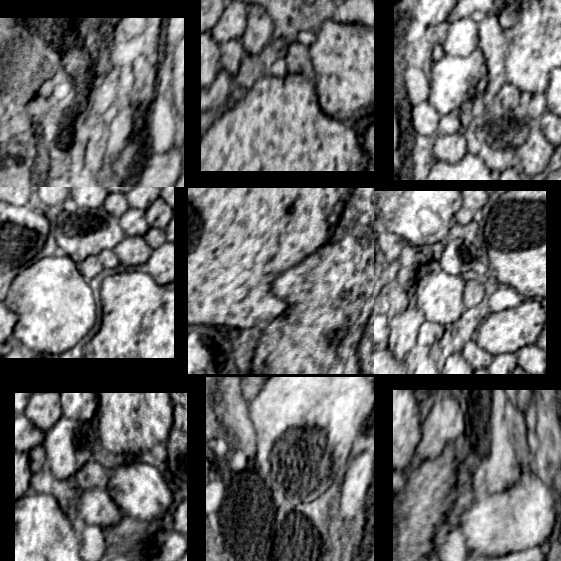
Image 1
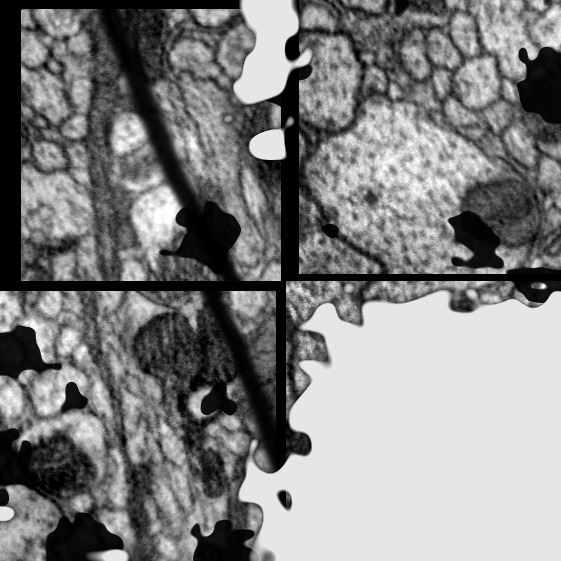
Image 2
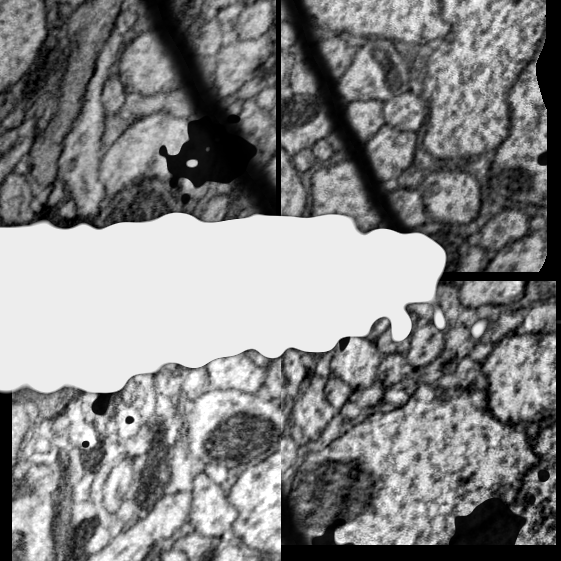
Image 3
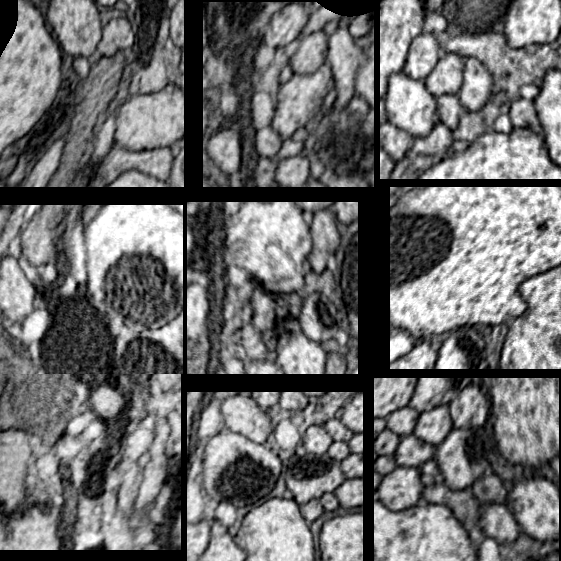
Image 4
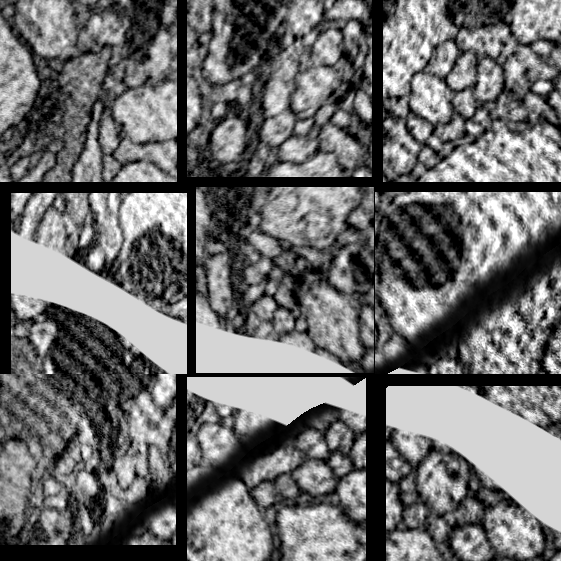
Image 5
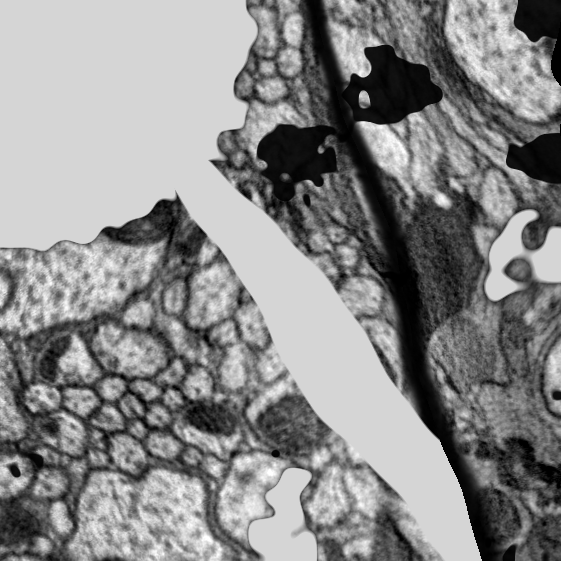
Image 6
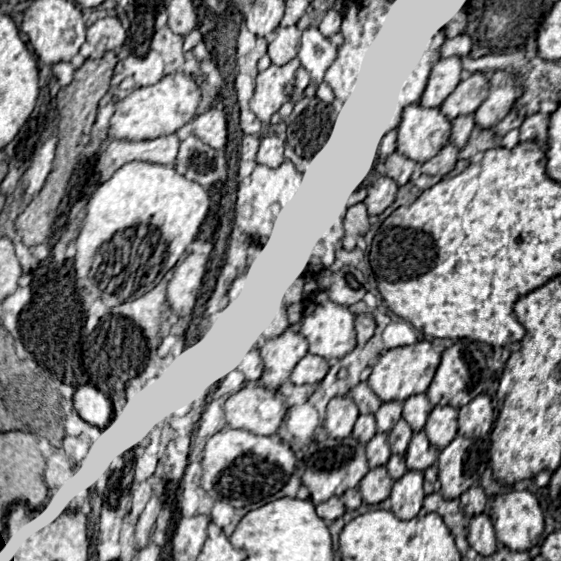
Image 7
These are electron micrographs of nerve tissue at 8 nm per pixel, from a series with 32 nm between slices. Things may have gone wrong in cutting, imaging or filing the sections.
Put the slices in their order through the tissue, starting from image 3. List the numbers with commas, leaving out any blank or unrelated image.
3, 5, 6, 1, 4, 2, 7

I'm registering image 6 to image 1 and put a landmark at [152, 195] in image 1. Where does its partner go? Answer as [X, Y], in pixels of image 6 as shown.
[135, 390]

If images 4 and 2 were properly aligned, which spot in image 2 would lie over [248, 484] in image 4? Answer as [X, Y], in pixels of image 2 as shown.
[56, 470]

